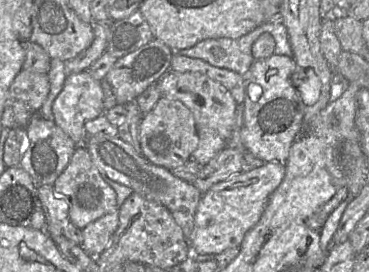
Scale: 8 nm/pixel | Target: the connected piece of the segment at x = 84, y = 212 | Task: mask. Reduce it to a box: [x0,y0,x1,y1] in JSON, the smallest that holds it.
[53,147,118,230]

